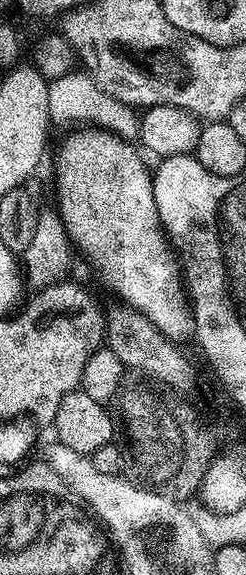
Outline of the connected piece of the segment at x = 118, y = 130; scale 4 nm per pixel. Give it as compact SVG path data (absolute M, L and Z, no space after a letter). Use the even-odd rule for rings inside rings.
M74 72L52 79L47 92L47 108L50 123L56 125L58 122L61 126L73 126L69 128L96 128L126 140L136 139L139 134L138 111L126 102L115 100L115 96L105 90L100 90L97 81L85 72Z

